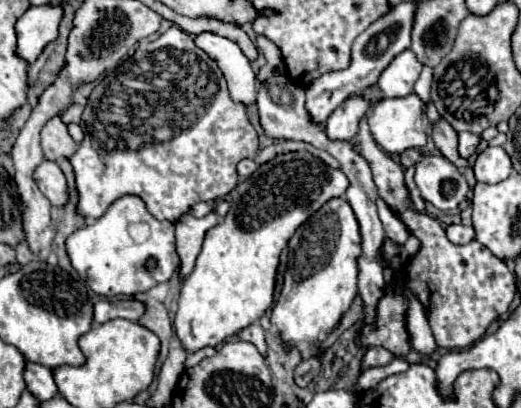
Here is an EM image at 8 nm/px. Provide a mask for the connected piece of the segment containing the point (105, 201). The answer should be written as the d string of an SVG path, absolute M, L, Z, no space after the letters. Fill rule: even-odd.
M176 25L156 41L140 45L128 61L94 87L82 115L82 127L86 137L70 163L80 193L78 213L86 219L102 217L122 195L138 195L156 219L176 223L196 203L226 197L238 183L236 163L258 151L258 135L248 121L246 105L232 101L216 61L194 45L190 33Z

